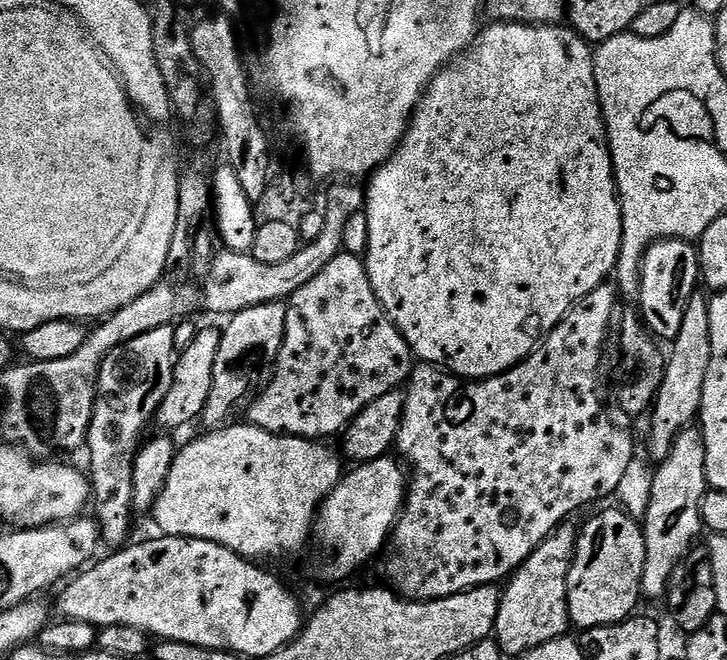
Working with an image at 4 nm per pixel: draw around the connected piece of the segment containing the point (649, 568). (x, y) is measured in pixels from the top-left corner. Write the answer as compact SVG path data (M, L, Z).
M699 427L684 428L670 454L655 465L648 488L642 527L646 542L643 595L652 600L667 597L668 586L681 560L692 551L702 533L702 498L710 491L706 478L706 442Z

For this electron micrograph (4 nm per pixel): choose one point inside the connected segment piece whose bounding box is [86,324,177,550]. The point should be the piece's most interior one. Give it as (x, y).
(133, 379)

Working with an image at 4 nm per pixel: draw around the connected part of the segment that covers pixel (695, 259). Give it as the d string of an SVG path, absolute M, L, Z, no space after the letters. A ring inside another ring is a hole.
M671 239L648 247L640 267L638 312L645 328L657 341L671 342L676 337L686 306L690 306L690 298L698 291L700 283L700 254L695 243Z

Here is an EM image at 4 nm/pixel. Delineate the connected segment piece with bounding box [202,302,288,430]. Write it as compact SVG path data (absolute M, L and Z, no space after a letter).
M266 302L262 306L250 306L241 312L231 313L229 320L232 321L220 332L218 358L214 358L214 384L210 386L210 398L206 398L202 417L202 424L205 424L203 426L205 429L215 430L225 427L235 417L232 415L235 414L236 407L240 403L243 405L253 395L252 384L256 384L255 386L263 385L266 378L271 377L276 360L280 357L282 350L287 317L288 305L284 302Z

